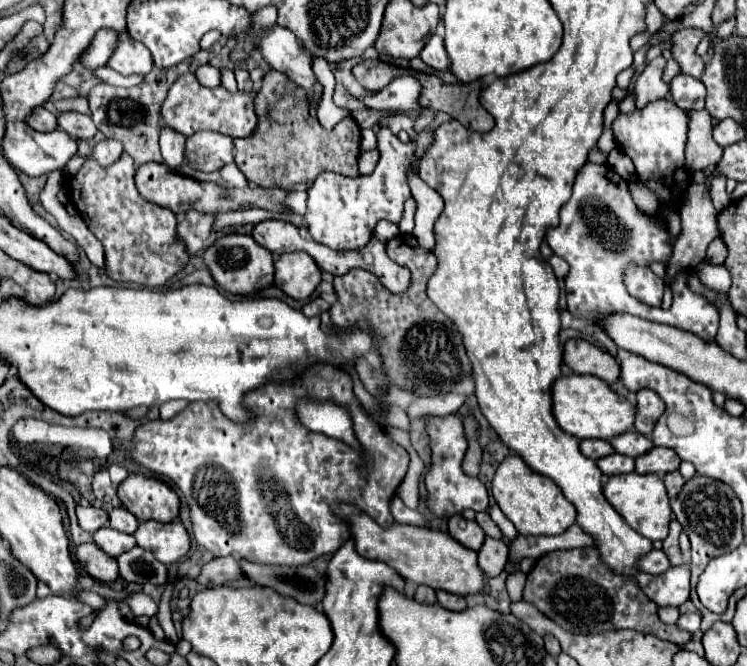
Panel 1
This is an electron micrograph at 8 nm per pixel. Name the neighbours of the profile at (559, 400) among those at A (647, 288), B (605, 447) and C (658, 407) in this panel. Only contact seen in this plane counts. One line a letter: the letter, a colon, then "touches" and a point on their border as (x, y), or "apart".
A: apart
B: touches (596, 438)
C: touches (634, 416)

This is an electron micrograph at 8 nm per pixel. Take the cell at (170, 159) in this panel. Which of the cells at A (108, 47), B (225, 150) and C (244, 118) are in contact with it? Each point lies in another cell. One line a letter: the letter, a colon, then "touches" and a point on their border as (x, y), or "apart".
A: apart
B: touches (184, 150)
C: touches (174, 130)

